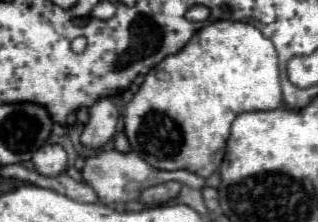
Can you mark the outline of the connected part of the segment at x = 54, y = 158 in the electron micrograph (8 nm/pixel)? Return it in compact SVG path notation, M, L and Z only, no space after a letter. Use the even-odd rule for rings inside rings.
M44 145L32 155L32 163L38 173L42 175L60 175L66 171L68 155L60 145Z

